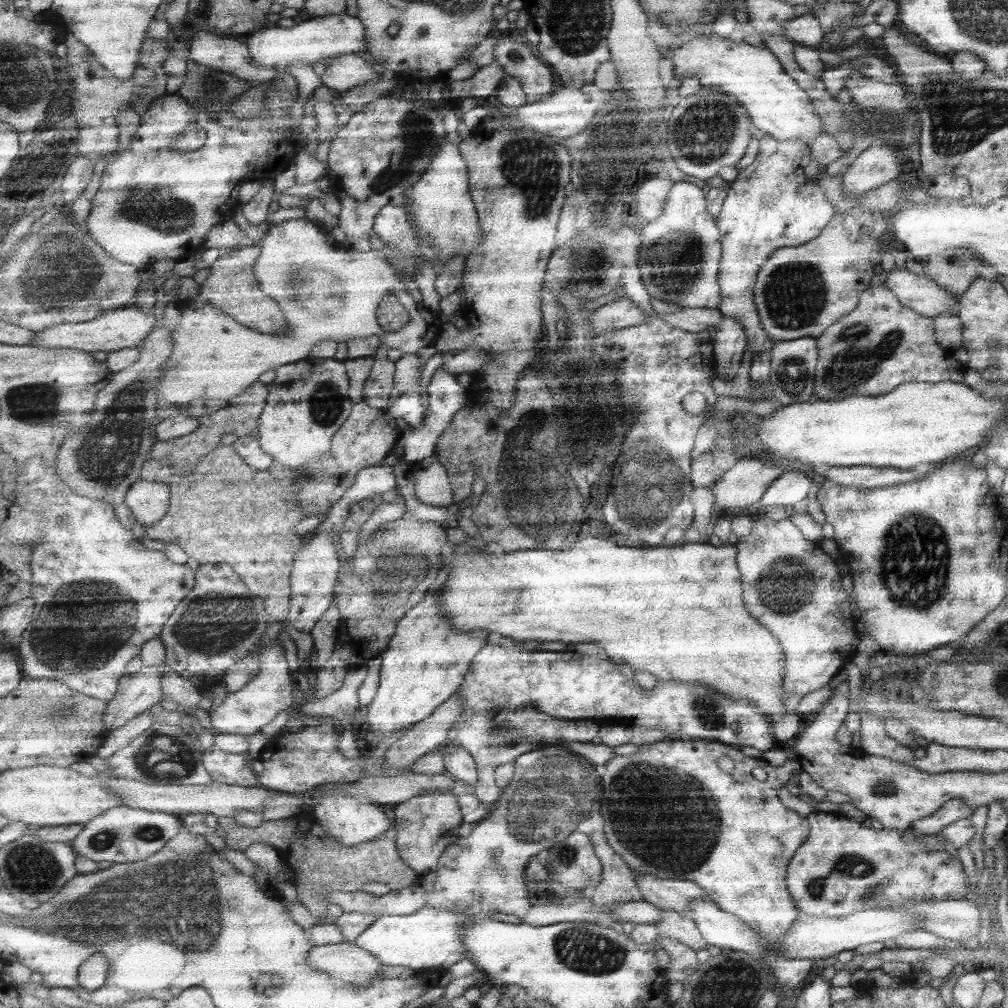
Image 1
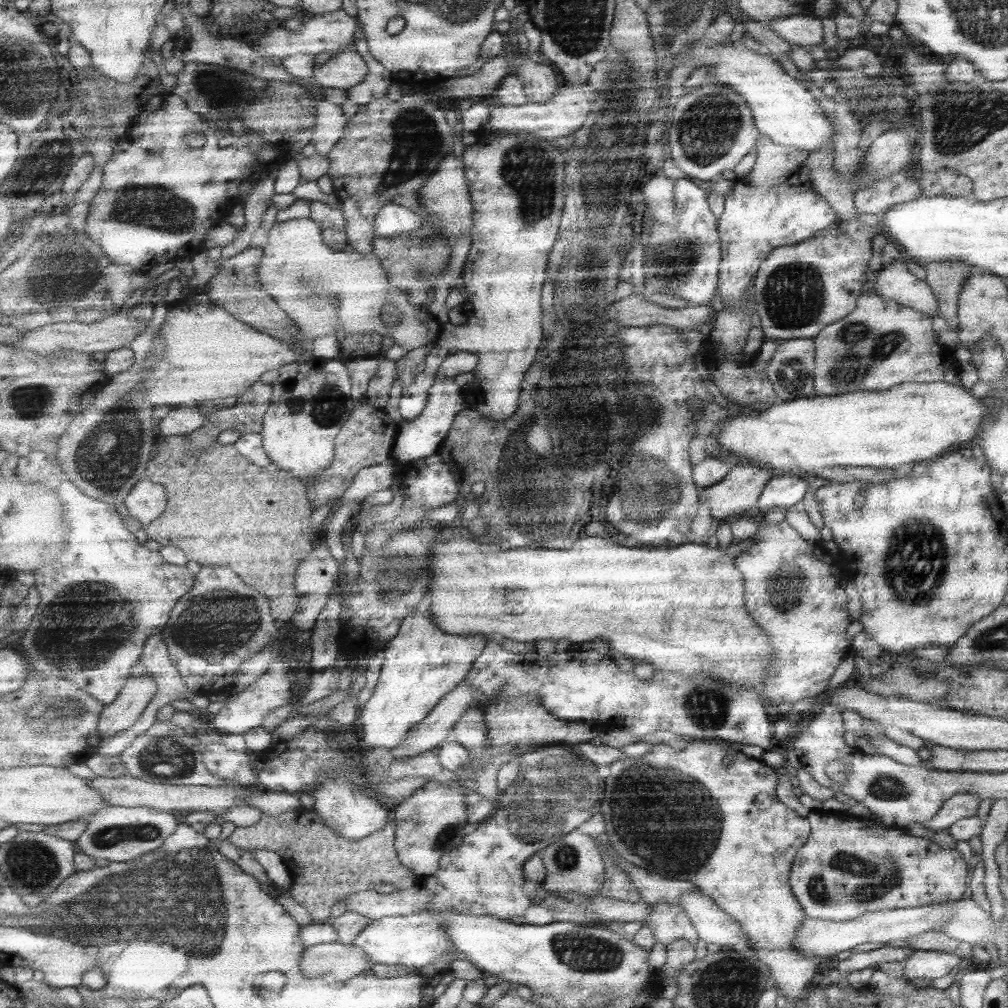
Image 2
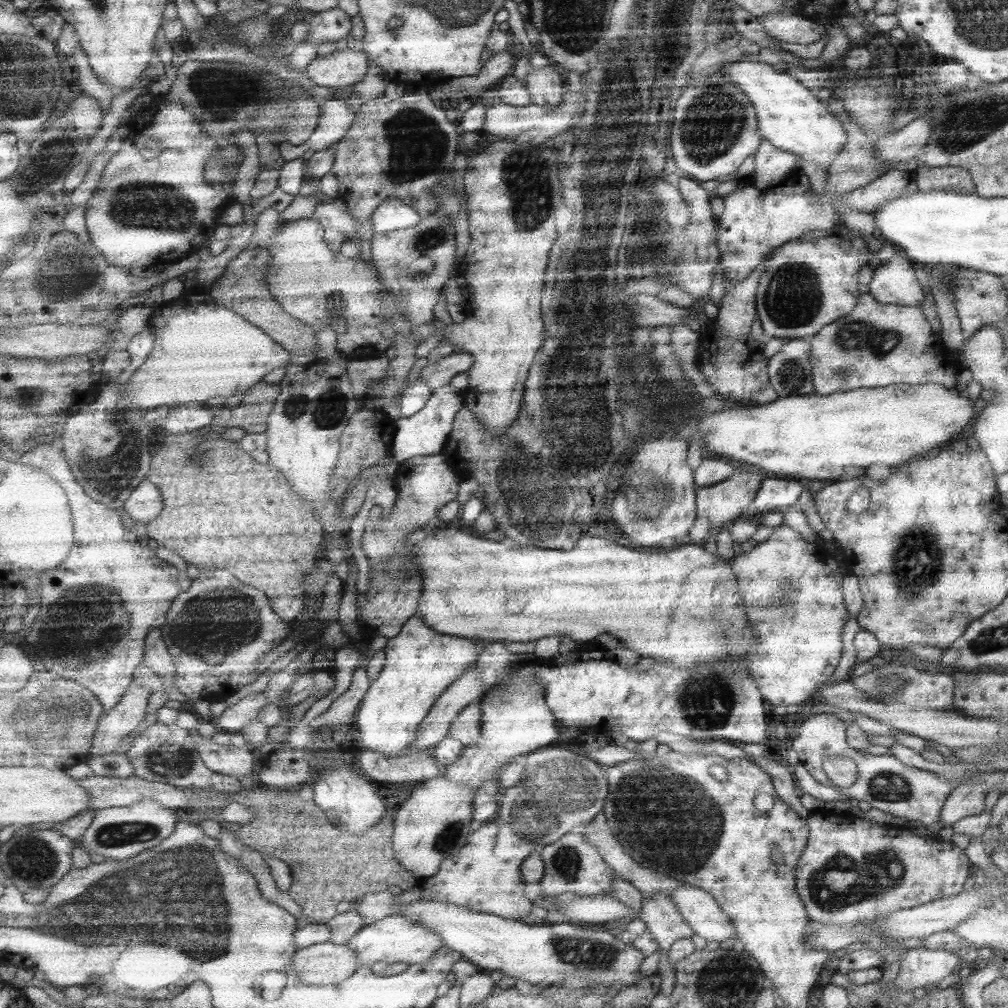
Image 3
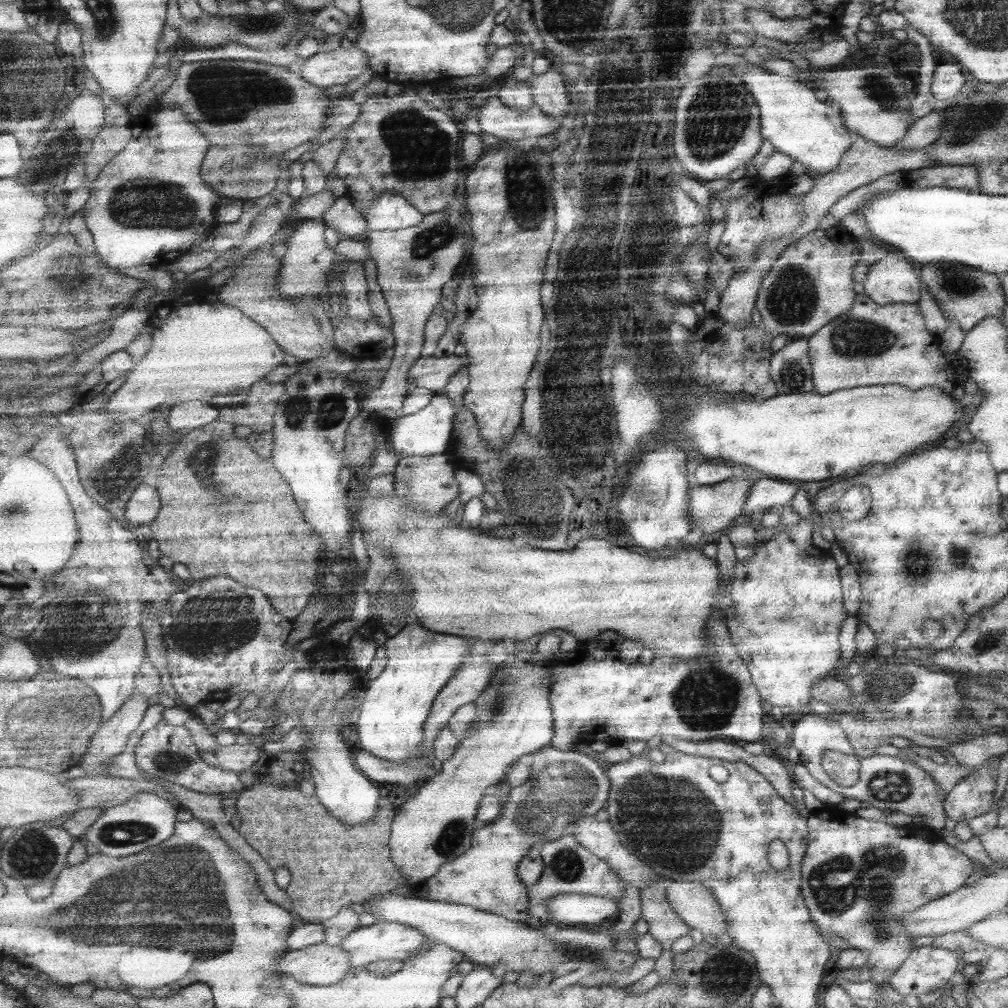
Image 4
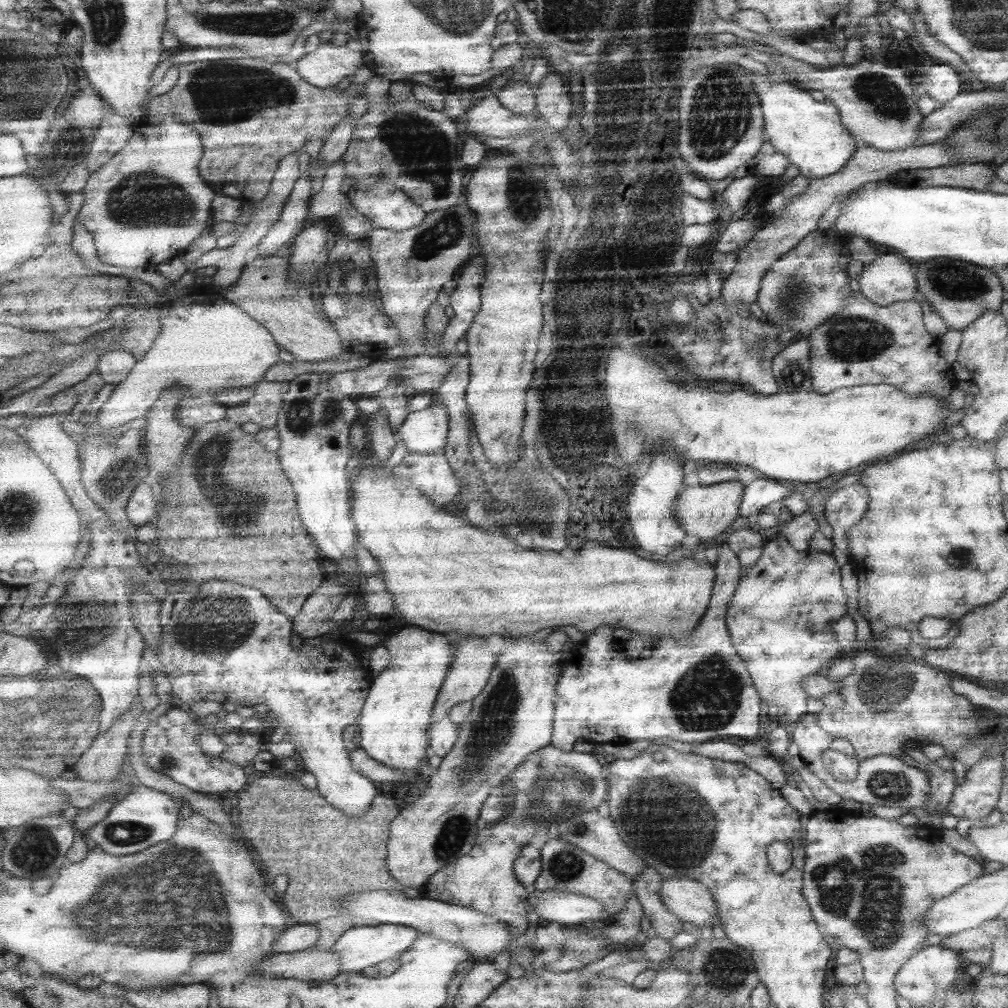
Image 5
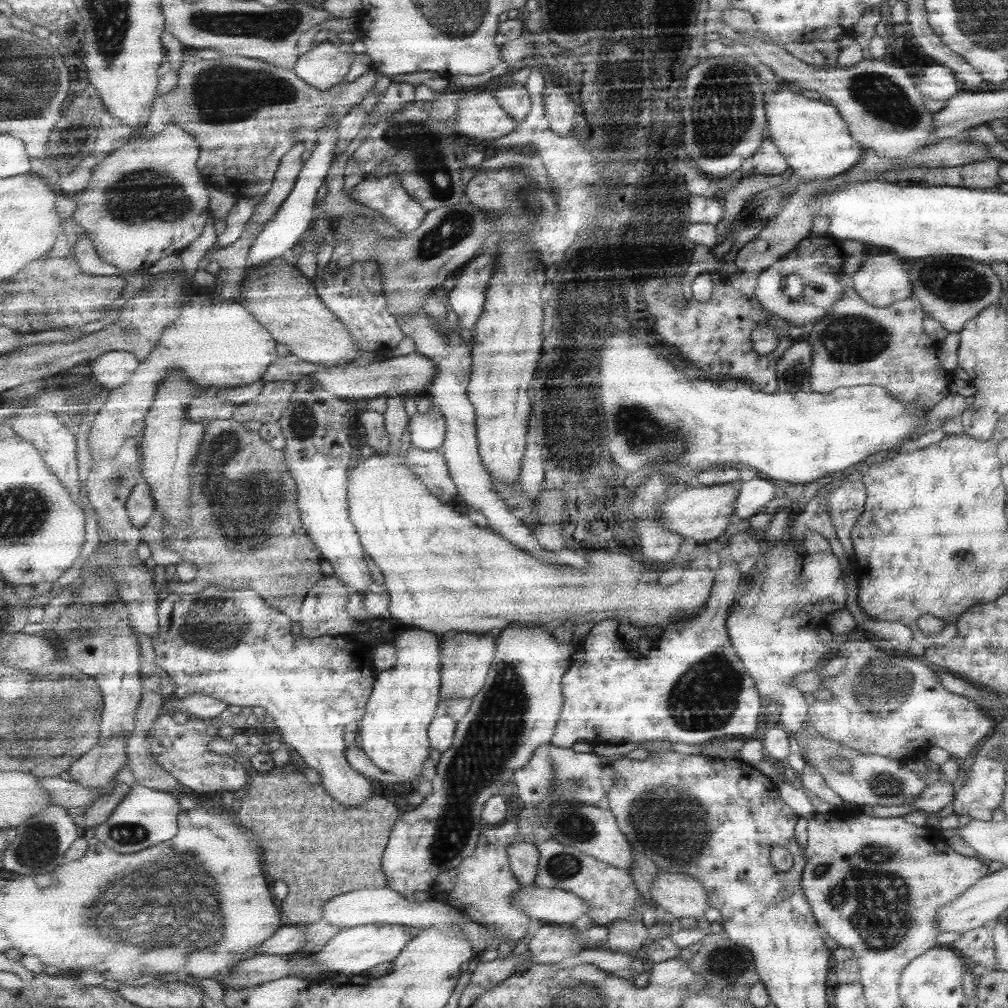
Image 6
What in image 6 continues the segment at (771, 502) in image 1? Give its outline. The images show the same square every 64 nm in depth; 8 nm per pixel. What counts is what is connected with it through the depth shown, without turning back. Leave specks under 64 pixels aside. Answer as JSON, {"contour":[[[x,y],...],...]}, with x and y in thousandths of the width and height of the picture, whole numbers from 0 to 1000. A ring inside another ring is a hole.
{"contour":[[[745,474],[741,478],[733,478],[731,482],[731,494],[729,494],[729,512],[731,514],[745,514],[751,510],[755,502],[759,502],[763,496],[773,492],[775,484],[767,484],[765,478]]]}

